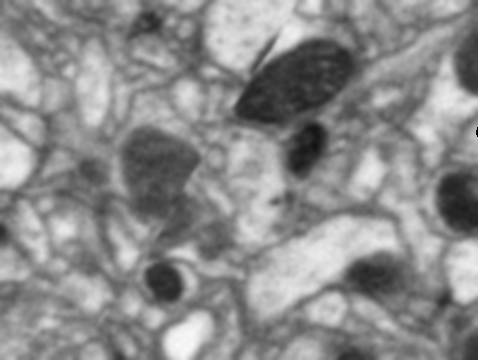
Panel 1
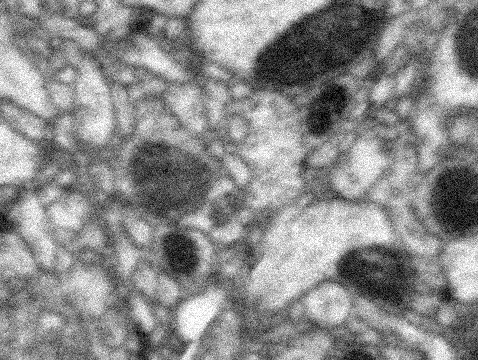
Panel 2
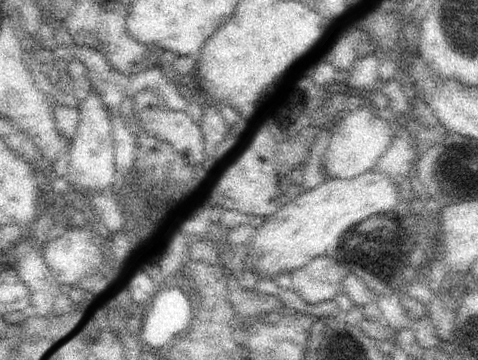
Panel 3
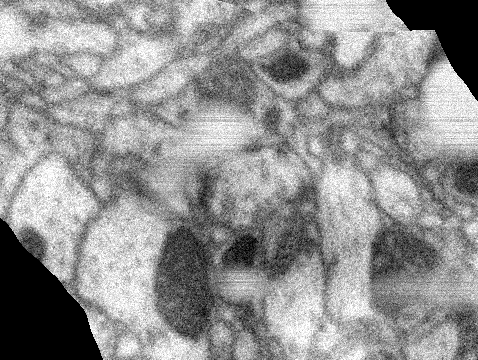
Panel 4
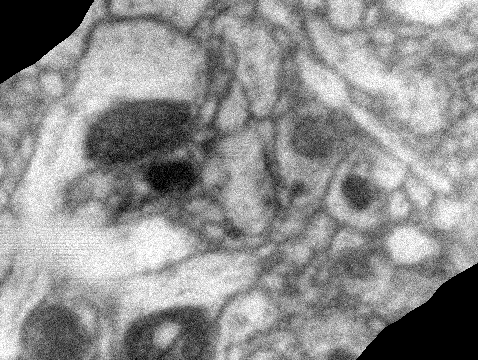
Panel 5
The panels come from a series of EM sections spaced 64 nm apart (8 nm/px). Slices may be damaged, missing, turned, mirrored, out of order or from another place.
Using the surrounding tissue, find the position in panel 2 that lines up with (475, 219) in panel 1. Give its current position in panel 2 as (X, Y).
(467, 220)

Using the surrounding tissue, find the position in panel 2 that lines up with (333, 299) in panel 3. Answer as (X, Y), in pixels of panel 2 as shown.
(343, 325)

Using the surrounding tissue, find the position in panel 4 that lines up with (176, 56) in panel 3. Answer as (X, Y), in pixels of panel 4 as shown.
(92, 192)

